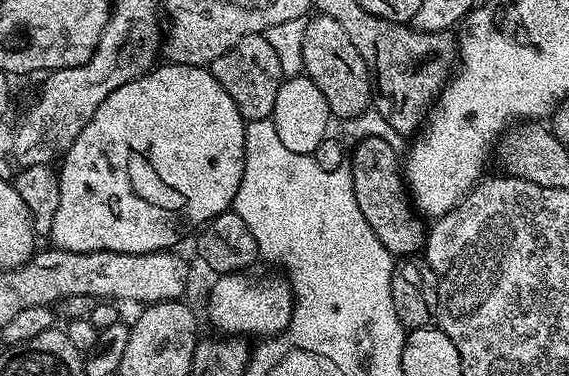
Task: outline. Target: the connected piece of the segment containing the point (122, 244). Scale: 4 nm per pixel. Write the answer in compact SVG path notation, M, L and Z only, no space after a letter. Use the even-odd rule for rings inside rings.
M177 62L160 64L142 75L141 78L135 78L122 84L122 88L110 92L110 96L102 100L90 124L82 128L82 132L59 163L60 199L58 200L58 216L54 216L54 228L50 235L51 245L57 250L69 250L70 252L109 250L127 254L149 254L155 250L171 251L176 248L183 234L190 233L191 235L199 231L200 227L211 220L215 214L223 214L235 203L238 184L242 184L242 172L244 171L245 125L244 117L238 112L238 104L234 104L234 100L226 96L226 88L218 84L211 69L202 66L187 66Z

